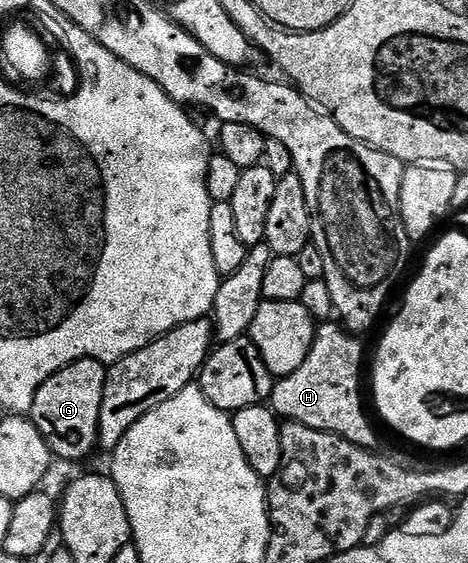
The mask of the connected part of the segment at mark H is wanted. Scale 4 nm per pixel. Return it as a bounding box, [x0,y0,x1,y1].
[270,320,376,451]

